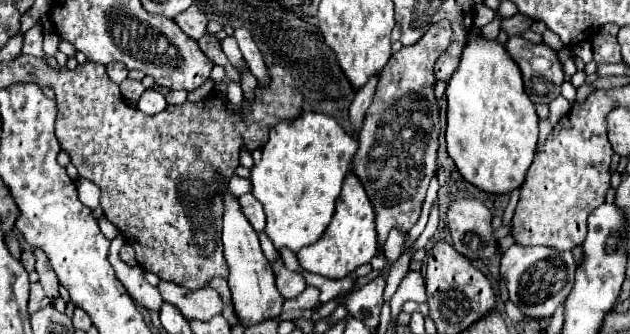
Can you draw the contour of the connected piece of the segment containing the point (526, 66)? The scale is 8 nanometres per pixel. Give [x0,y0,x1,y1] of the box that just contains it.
[505,36,563,104]

